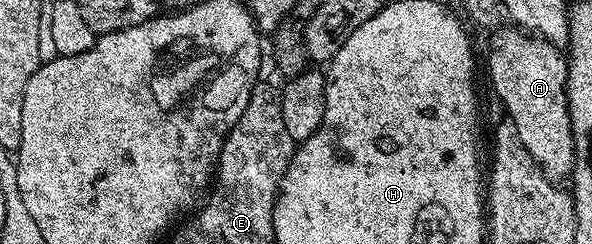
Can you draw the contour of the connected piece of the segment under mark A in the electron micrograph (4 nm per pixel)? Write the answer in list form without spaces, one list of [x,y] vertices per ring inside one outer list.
[[[498,28],[494,32],[498,33],[494,35],[493,42],[489,45],[489,81],[493,84],[493,93],[501,100],[501,105],[505,108],[504,116],[513,122],[523,147],[527,147],[535,163],[545,172],[545,176],[554,183],[564,182],[564,177],[566,180],[572,174],[575,155],[569,118],[569,100],[565,90],[569,74],[566,54],[558,46],[552,45],[550,41],[534,39],[522,32],[520,28],[505,28]]]

